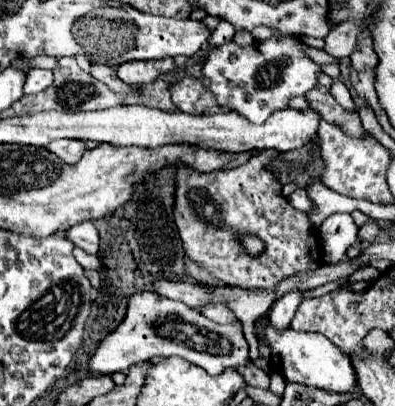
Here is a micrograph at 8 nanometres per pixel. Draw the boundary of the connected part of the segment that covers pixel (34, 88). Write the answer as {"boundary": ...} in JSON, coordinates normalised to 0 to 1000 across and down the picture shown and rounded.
{"boundary":[[[78,167],[63,192],[58,227],[63,232],[94,232],[114,222],[134,202],[134,177],[129,172],[104,172],[104,167]]]}

